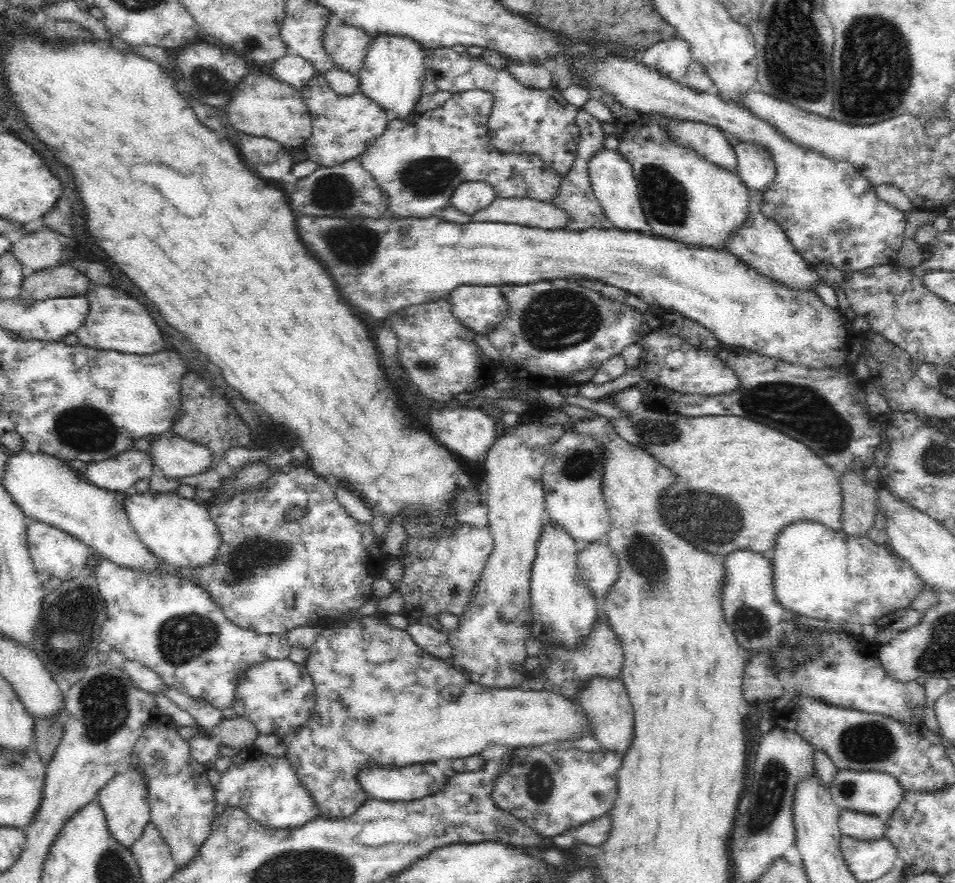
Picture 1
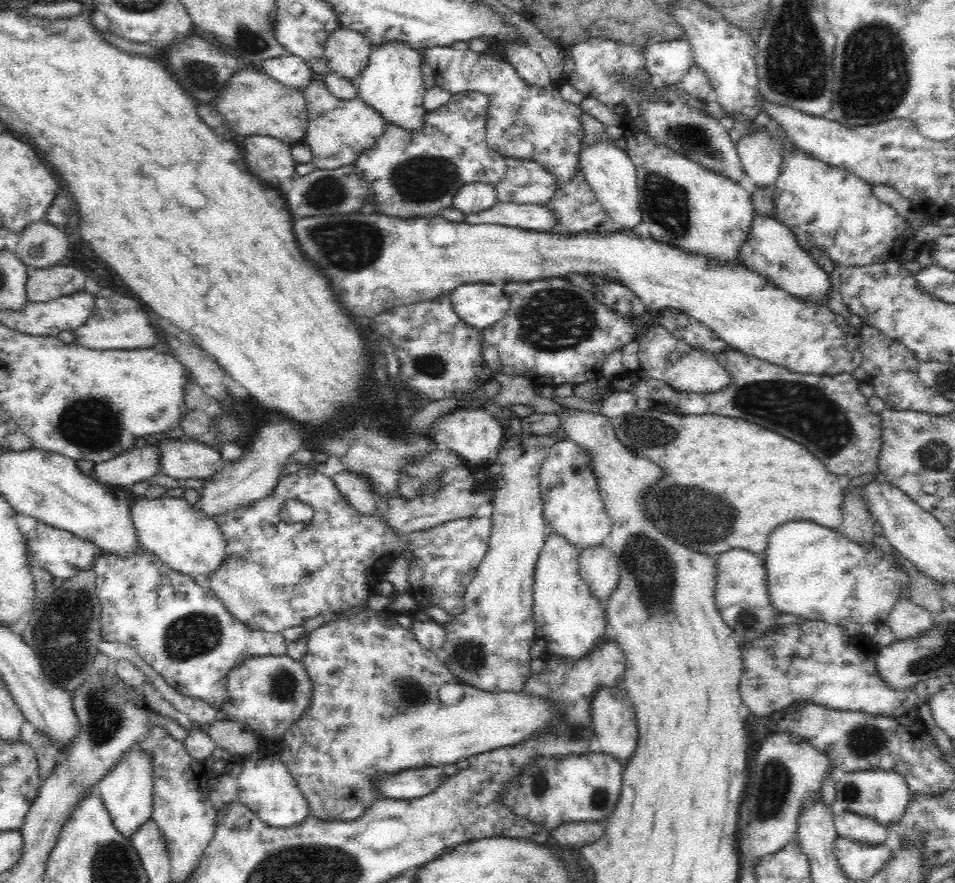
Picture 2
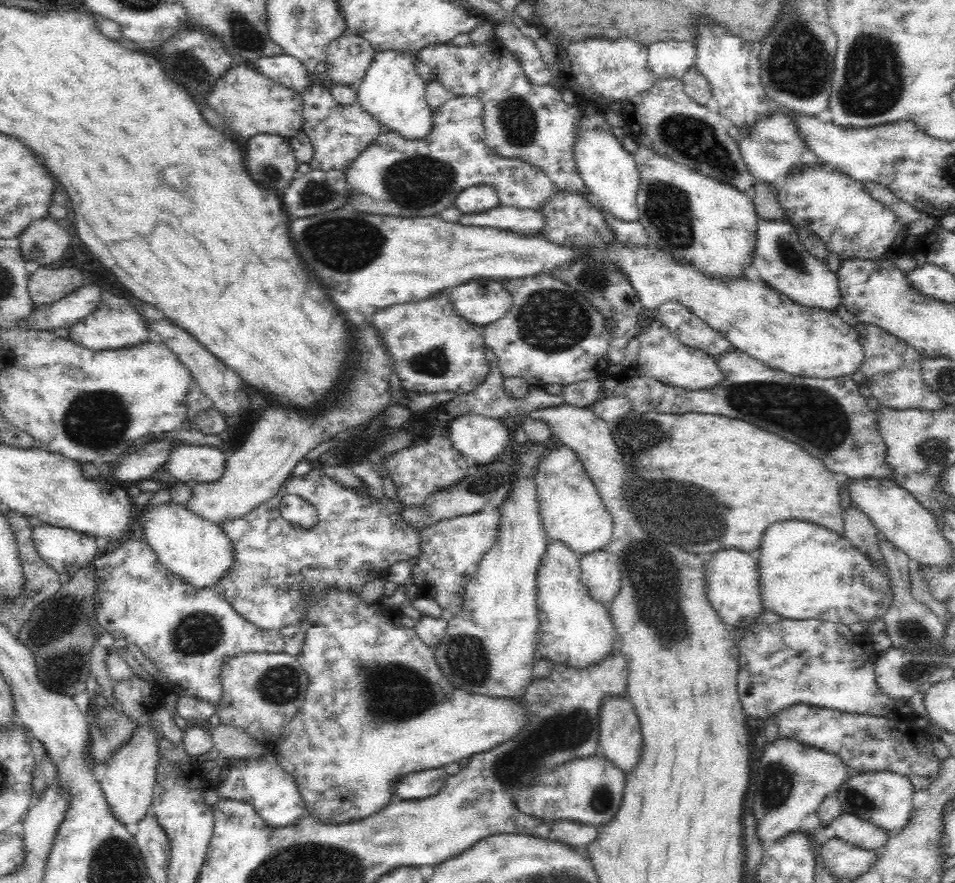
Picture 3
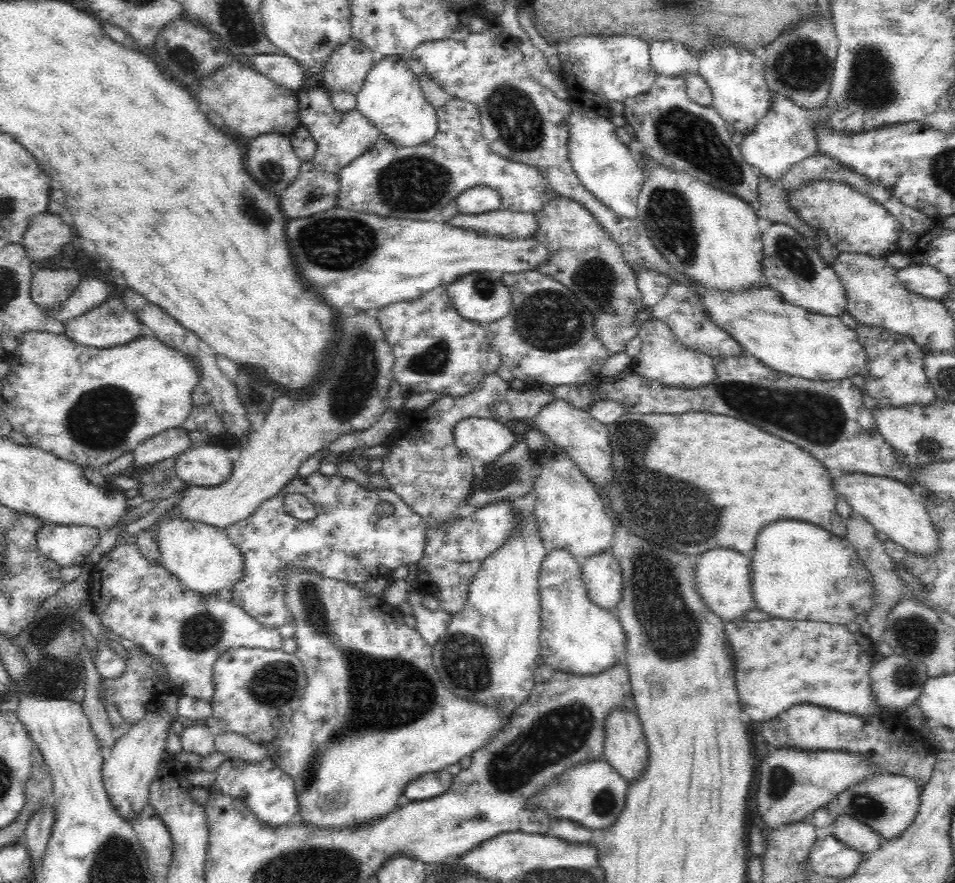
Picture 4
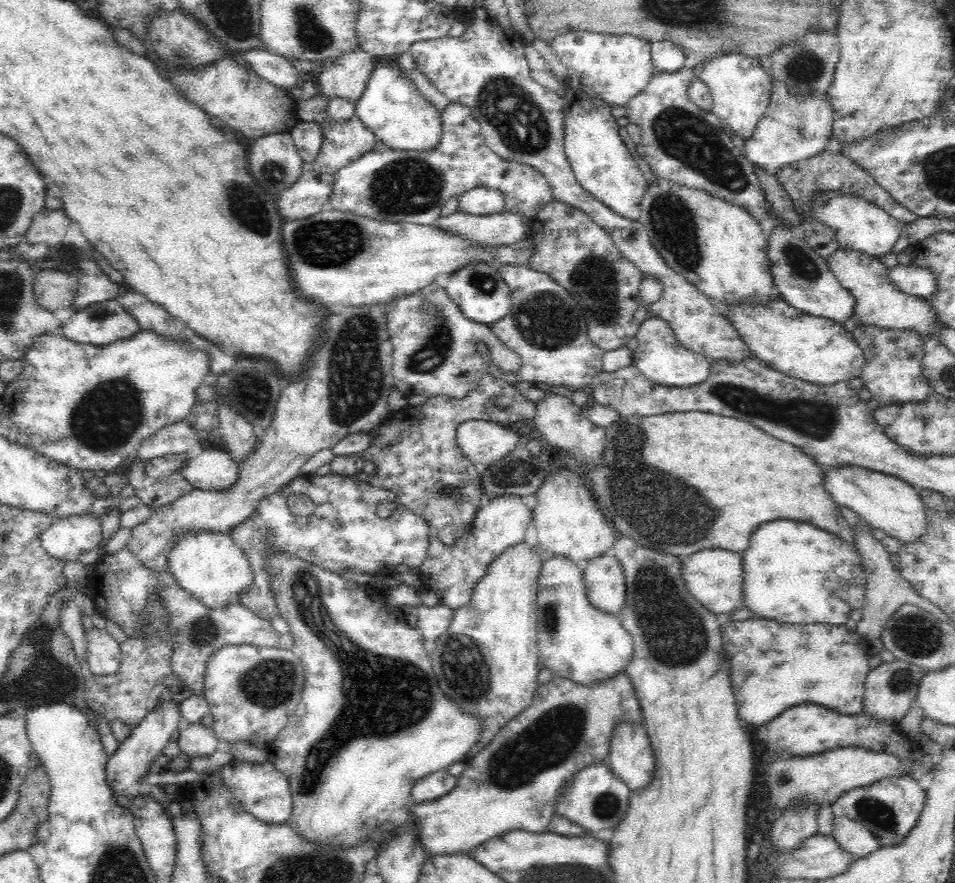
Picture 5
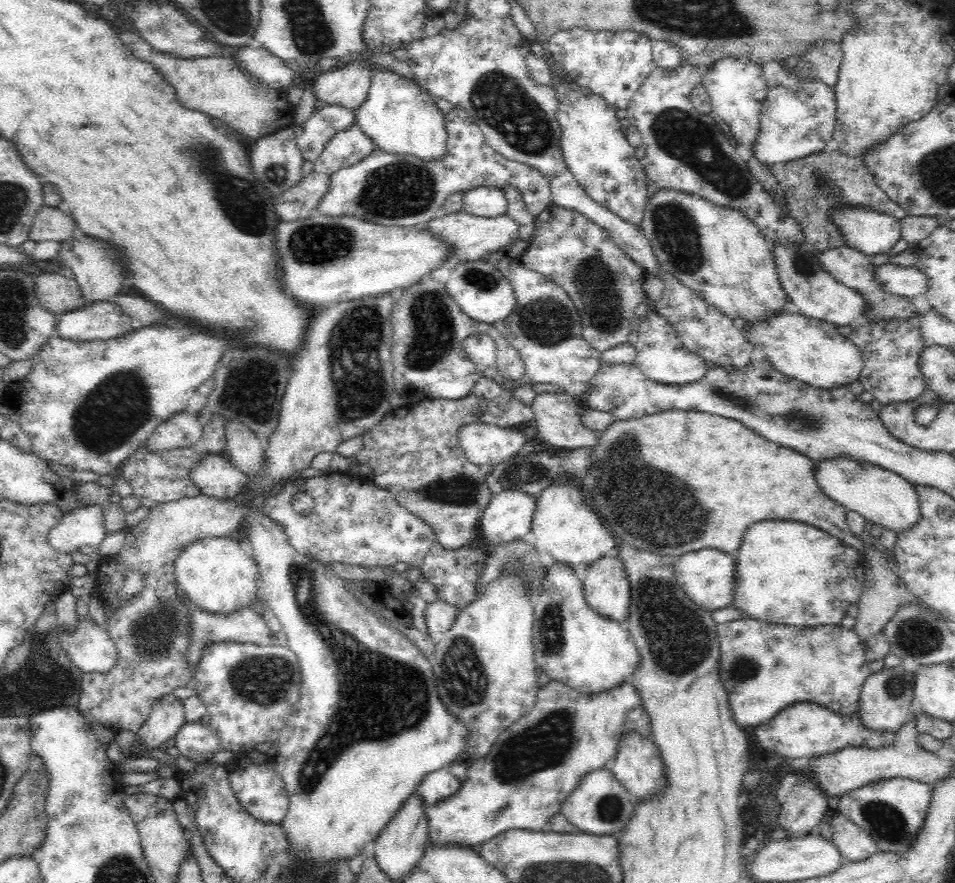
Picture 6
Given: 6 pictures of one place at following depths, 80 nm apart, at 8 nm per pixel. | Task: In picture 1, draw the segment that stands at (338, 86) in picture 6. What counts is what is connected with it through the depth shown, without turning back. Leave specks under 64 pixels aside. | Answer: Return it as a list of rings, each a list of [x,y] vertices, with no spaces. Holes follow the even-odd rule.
[[[333,22],[324,31],[323,47],[332,66],[359,78],[371,45],[368,34],[359,28]]]

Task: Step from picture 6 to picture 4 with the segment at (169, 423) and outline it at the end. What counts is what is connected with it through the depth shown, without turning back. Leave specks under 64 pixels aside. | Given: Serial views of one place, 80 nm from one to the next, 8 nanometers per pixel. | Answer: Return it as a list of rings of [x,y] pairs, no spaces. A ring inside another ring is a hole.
[[[180,426],[144,440],[134,450],[133,465],[125,473],[133,476],[134,471],[141,472],[156,462],[175,458],[187,451],[194,443],[189,433]]]

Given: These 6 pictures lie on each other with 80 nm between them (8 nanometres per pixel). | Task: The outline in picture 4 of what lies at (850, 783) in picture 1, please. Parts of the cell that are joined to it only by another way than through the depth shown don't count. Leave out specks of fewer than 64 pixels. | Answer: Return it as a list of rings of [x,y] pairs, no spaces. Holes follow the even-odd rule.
[[[885,773],[855,784],[839,794],[836,804],[840,814],[848,815],[863,822],[880,835],[886,842],[898,838],[914,822],[921,801],[921,788],[911,778],[904,775]]]

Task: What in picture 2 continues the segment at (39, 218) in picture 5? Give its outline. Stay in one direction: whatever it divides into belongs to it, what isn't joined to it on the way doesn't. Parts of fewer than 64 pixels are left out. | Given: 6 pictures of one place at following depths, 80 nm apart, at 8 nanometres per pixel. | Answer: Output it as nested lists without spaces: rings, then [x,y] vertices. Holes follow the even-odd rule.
[[[45,220],[28,225],[20,234],[15,253],[32,269],[53,267],[68,252],[64,228]]]

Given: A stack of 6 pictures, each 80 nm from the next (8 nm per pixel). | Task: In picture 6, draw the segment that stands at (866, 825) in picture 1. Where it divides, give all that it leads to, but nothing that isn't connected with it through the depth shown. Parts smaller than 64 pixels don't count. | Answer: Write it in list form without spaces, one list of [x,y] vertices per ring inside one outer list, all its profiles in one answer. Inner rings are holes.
[[[833,811],[830,821],[831,841],[838,849],[843,862],[860,862],[877,853],[876,843],[868,832],[850,822],[844,815]]]

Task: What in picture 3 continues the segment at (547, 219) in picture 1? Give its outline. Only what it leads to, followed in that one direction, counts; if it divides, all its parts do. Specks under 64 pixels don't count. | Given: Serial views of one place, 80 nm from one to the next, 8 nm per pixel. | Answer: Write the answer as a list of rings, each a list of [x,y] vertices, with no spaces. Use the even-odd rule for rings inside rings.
[[[502,206],[480,214],[461,214],[457,224],[512,231],[519,235],[536,235],[544,226],[544,216],[538,210]]]

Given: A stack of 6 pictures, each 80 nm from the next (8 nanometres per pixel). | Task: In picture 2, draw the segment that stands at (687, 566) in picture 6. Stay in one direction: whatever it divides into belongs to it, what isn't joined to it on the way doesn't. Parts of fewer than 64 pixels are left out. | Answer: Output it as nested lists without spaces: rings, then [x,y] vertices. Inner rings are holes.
[[[728,549],[716,557],[714,604],[740,644],[768,635],[775,628],[774,616],[778,612],[768,599],[762,555],[747,550]]]

